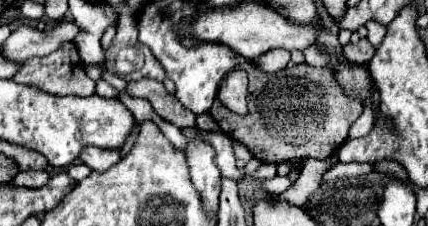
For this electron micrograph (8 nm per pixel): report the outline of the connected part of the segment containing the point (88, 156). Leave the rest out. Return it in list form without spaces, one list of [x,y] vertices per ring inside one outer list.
[[[85,146],[79,152],[79,160],[97,172],[105,172],[109,166],[117,164],[119,158],[121,158],[119,150],[103,150],[103,148],[95,148],[95,146]]]

